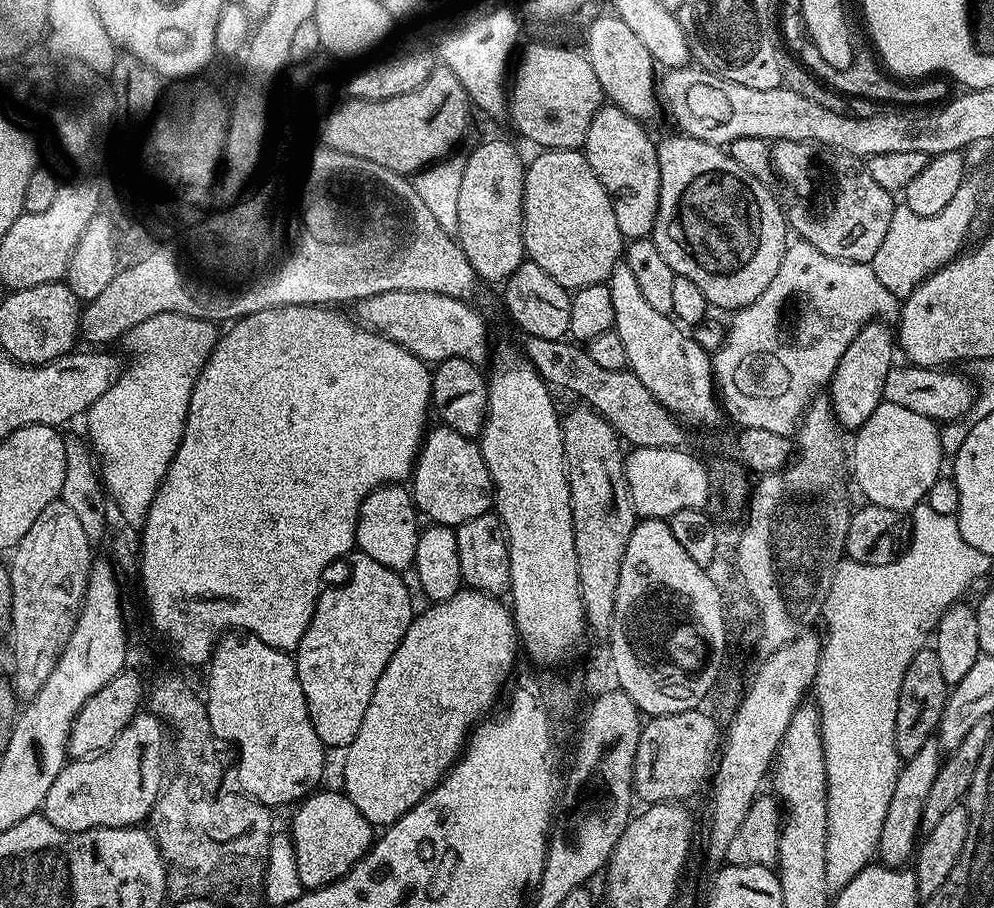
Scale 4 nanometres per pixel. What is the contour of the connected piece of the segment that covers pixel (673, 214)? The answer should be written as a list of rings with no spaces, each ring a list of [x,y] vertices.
[[[675,135],[666,137],[664,141],[661,139],[656,146],[658,166],[660,167],[660,202],[650,239],[658,246],[662,258],[666,258],[670,270],[674,270],[682,278],[690,278],[690,282],[694,282],[694,286],[698,286],[698,290],[702,290],[702,294],[706,294],[709,305],[713,309],[732,308],[731,310],[739,310],[750,306],[750,302],[754,302],[754,298],[758,298],[758,294],[762,294],[762,290],[766,290],[766,286],[770,286],[774,274],[778,274],[778,266],[782,266],[782,254],[787,250],[790,240],[790,229],[785,209],[772,197],[772,192],[768,189],[769,185],[754,174],[746,174],[746,170],[742,170],[742,166],[738,166],[738,162],[734,162],[732,155],[723,147],[707,144],[693,136]]]

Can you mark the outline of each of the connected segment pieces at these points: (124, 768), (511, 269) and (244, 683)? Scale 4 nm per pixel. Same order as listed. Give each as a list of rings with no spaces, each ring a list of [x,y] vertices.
[[[144,710],[129,722],[109,748],[94,756],[69,759],[58,778],[54,778],[54,786],[46,793],[43,816],[54,822],[58,830],[67,832],[143,825],[151,817],[152,808],[166,783],[164,764],[160,759],[170,740],[164,737],[164,732],[164,721]]]
[[[494,140],[465,161],[459,195],[459,226],[456,236],[480,279],[488,284],[505,283],[524,262],[524,196],[527,165],[517,148]]]
[[[232,630],[216,641],[216,647],[212,650],[212,659],[207,665],[206,671],[208,671],[208,696],[206,692],[206,703],[208,705],[208,717],[210,718],[212,732],[215,734],[217,741],[224,742],[224,740],[229,740],[230,743],[236,744],[237,750],[240,751],[240,761],[236,764],[236,776],[240,779],[239,791],[243,795],[257,800],[258,803],[269,806],[292,803],[292,805],[295,805],[303,800],[305,796],[317,791],[321,787],[320,779],[324,776],[324,752],[326,753],[326,746],[318,738],[318,730],[314,730],[314,726],[310,722],[306,698],[302,694],[302,682],[298,682],[295,659],[283,648],[275,648],[266,642],[262,642],[254,635],[245,634],[239,630]]]

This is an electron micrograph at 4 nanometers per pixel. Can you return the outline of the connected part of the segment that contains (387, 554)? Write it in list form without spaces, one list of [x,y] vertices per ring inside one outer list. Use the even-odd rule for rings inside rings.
[[[403,483],[383,484],[366,497],[358,510],[355,547],[374,558],[374,562],[382,562],[382,566],[407,573],[407,568],[409,571],[416,563],[418,538],[422,531],[419,519],[416,501]]]

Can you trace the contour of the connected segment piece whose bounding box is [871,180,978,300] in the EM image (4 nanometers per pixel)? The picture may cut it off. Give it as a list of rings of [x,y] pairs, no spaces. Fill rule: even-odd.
[[[966,180],[958,188],[954,197],[950,198],[949,205],[938,215],[918,215],[909,207],[898,204],[891,215],[890,229],[886,232],[885,241],[878,246],[878,251],[871,262],[882,286],[897,298],[907,299],[921,281],[961,251],[977,210],[978,190],[970,180]]]

